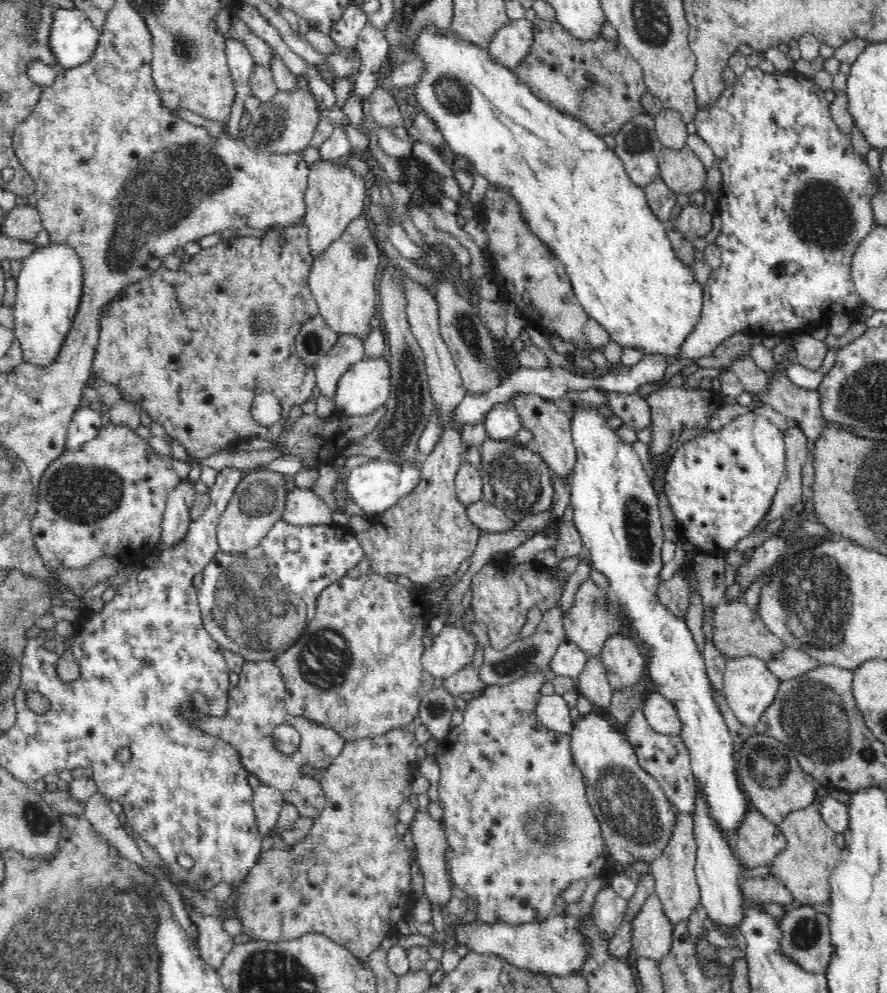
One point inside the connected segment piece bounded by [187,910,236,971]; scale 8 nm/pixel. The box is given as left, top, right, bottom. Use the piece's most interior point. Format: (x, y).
(214, 943)

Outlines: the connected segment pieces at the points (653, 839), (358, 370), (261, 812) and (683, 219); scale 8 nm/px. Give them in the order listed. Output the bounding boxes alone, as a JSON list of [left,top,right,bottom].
[[571,709,677,867],[333,356,390,416],[252,785,284,854],[672,205,713,241]]

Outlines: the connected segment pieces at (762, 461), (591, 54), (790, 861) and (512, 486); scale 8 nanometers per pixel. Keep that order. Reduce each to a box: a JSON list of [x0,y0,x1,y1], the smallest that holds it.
[[665,412,786,554],[514,18,646,137],[772,802,840,904],[479,438,552,524]]

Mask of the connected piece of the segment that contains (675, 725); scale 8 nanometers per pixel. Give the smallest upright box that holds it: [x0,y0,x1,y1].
[644,692,681,737]

